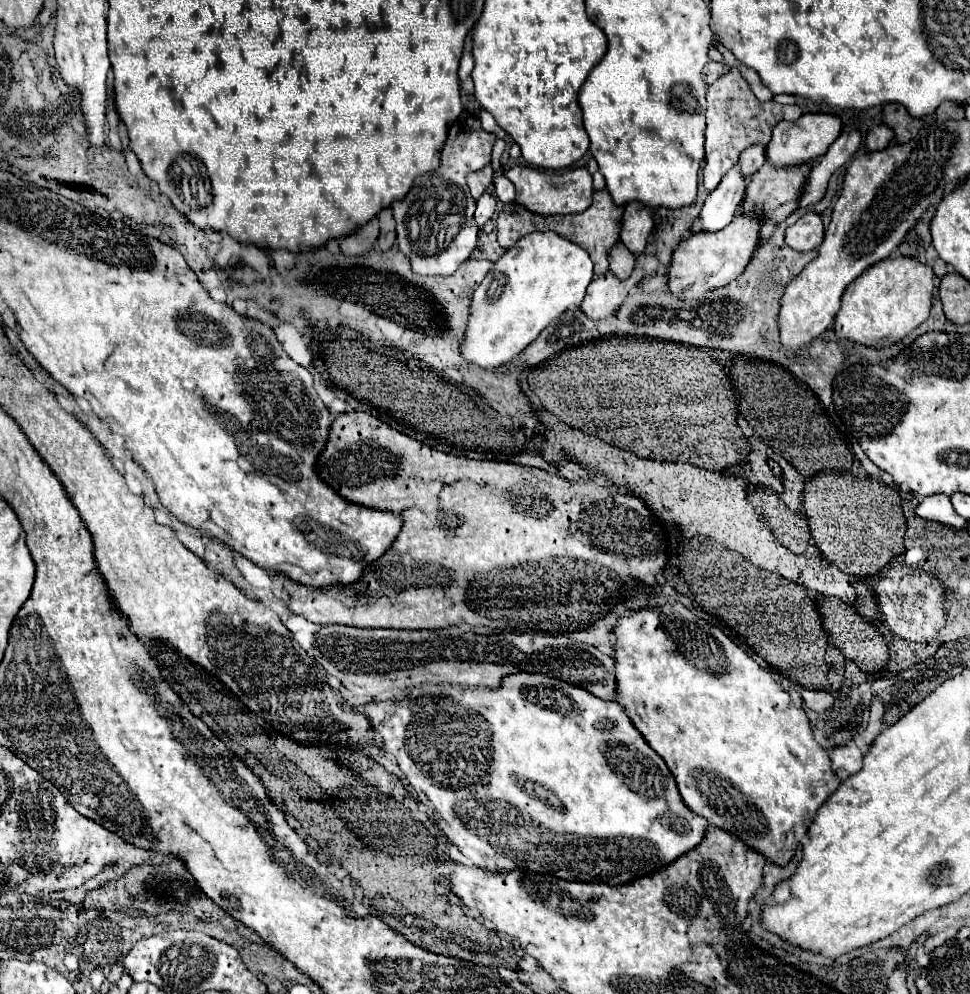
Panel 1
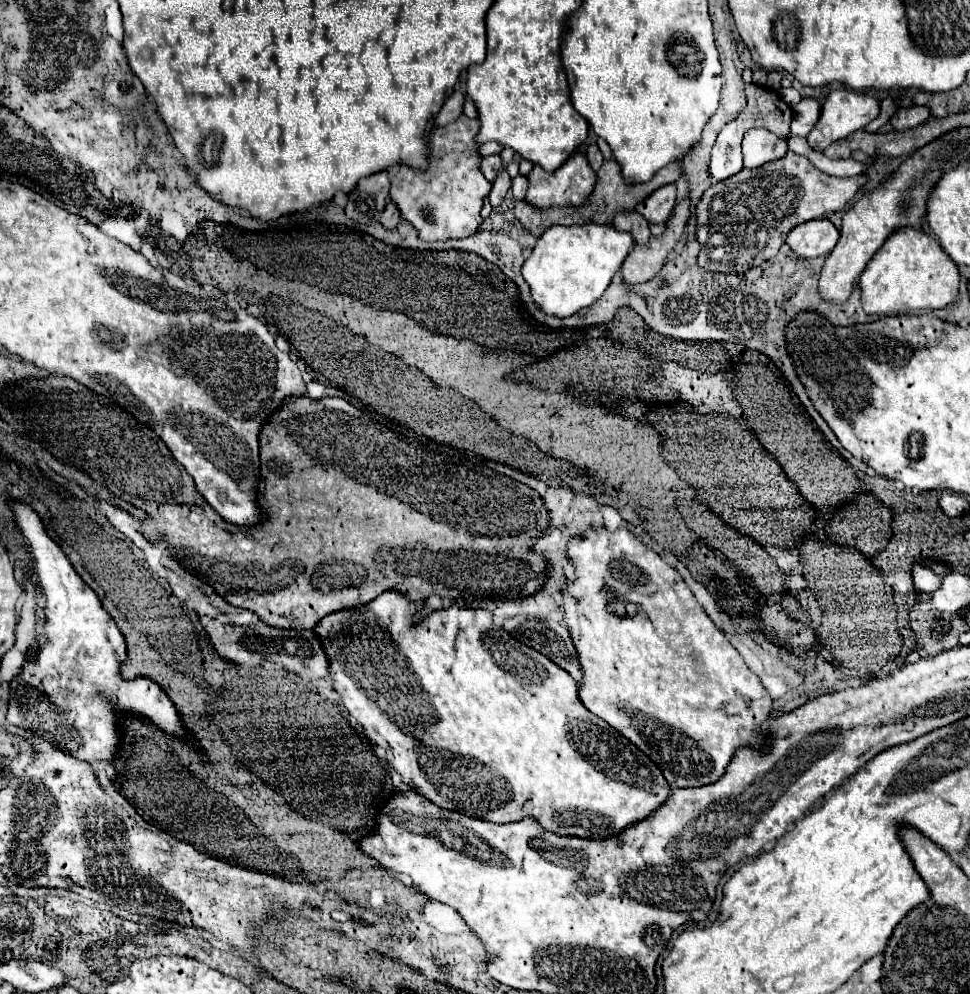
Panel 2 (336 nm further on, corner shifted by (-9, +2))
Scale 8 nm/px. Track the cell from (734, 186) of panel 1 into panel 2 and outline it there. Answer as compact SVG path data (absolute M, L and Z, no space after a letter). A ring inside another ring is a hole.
M750 129L742 141L744 167L760 167L762 163L780 159L788 151L788 141L768 129Z

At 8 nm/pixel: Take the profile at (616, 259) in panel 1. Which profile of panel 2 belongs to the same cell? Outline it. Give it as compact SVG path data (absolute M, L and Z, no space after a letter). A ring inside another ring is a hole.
M620 211L614 215L612 225L620 231L628 231L634 237L636 245L646 243L646 239L650 239L650 229L648 229L648 221L642 219L642 215L638 215L636 211Z

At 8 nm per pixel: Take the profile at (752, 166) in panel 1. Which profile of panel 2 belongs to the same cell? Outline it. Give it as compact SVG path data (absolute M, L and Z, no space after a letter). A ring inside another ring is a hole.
M802 99L798 105L794 105L790 135L806 137L818 123L818 117L820 117L820 103L816 99Z

